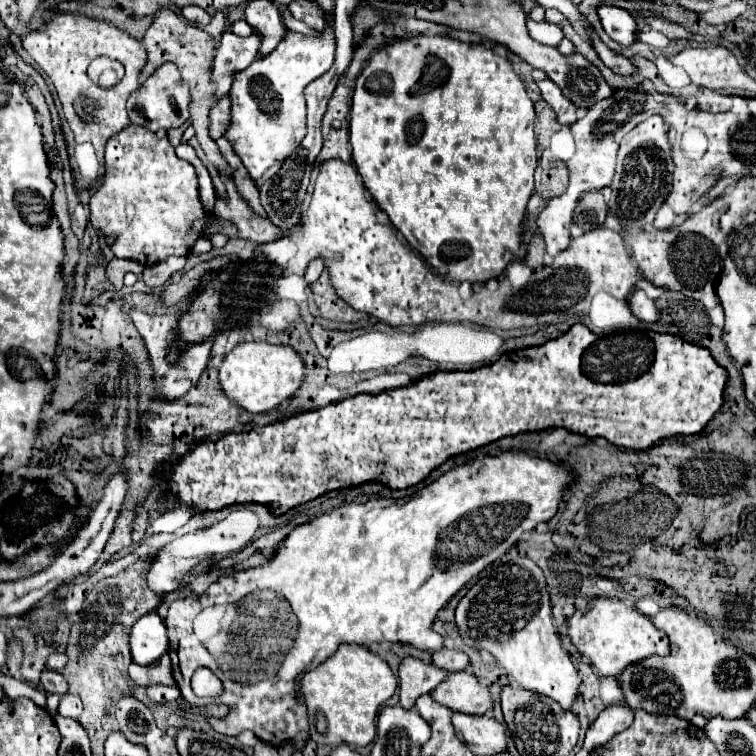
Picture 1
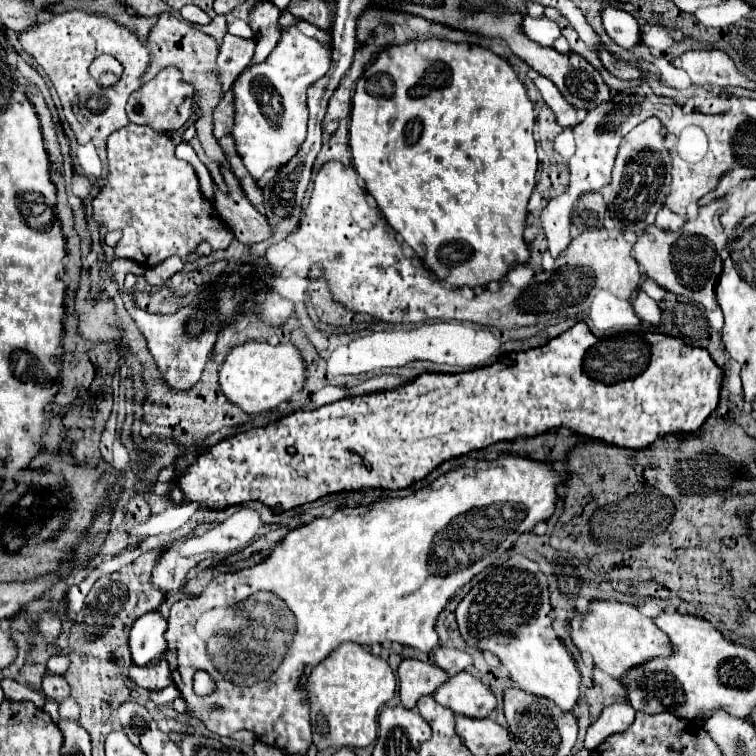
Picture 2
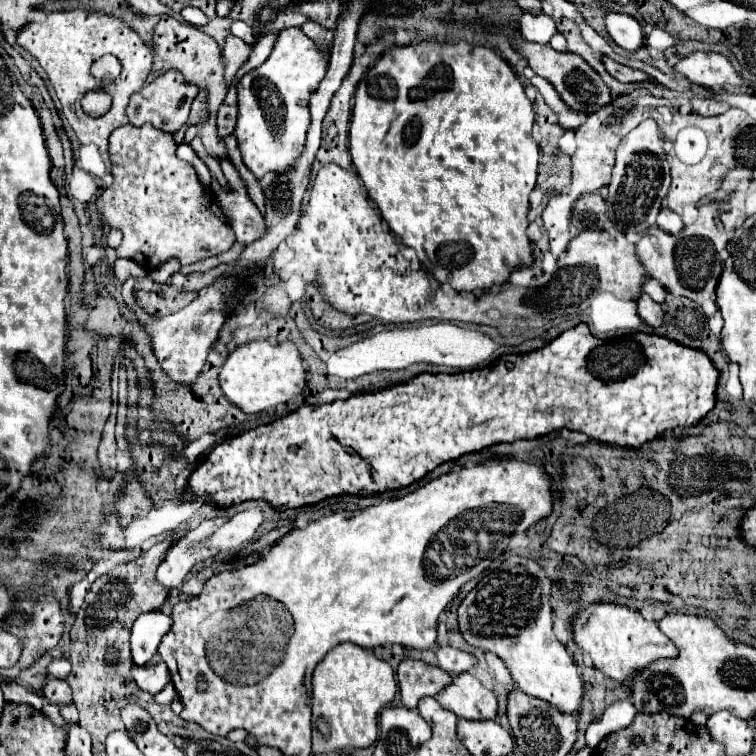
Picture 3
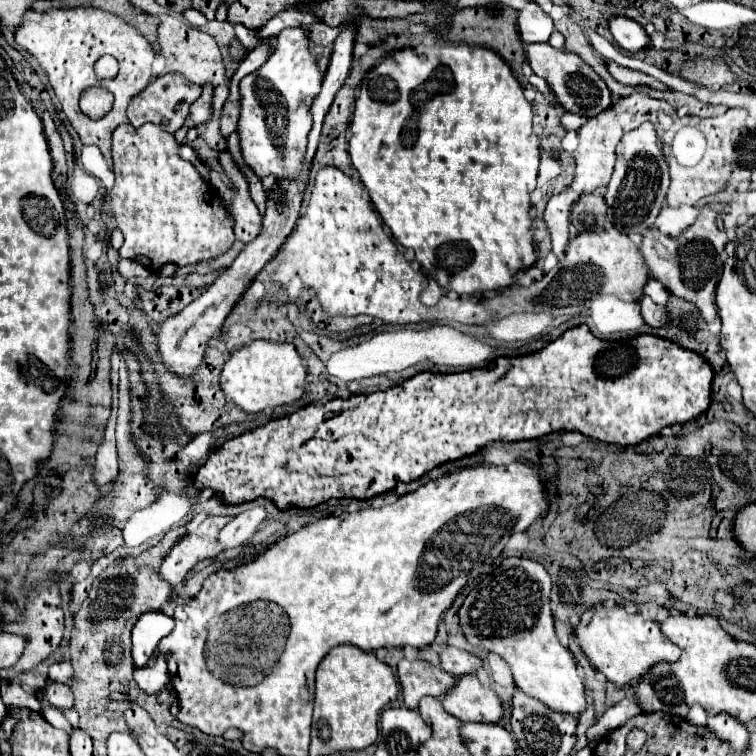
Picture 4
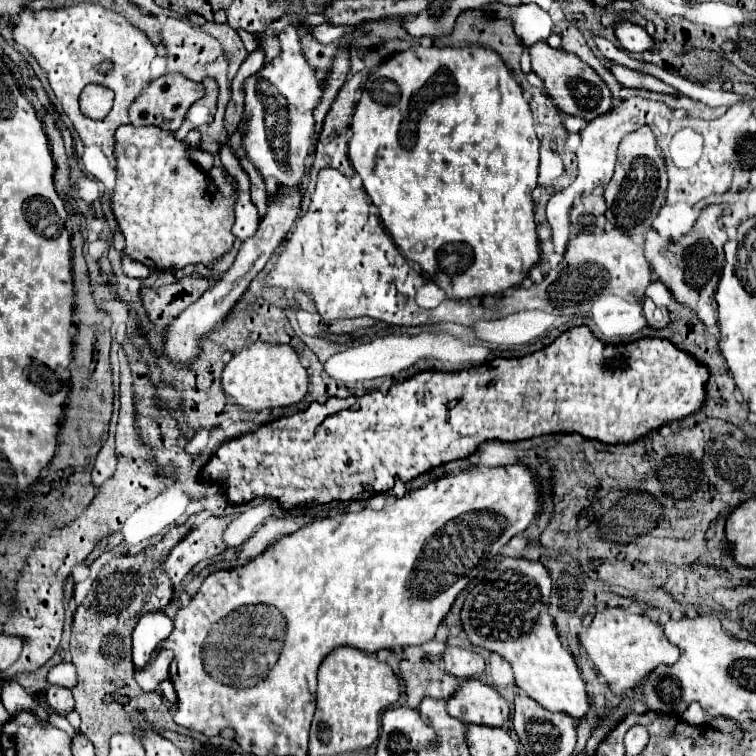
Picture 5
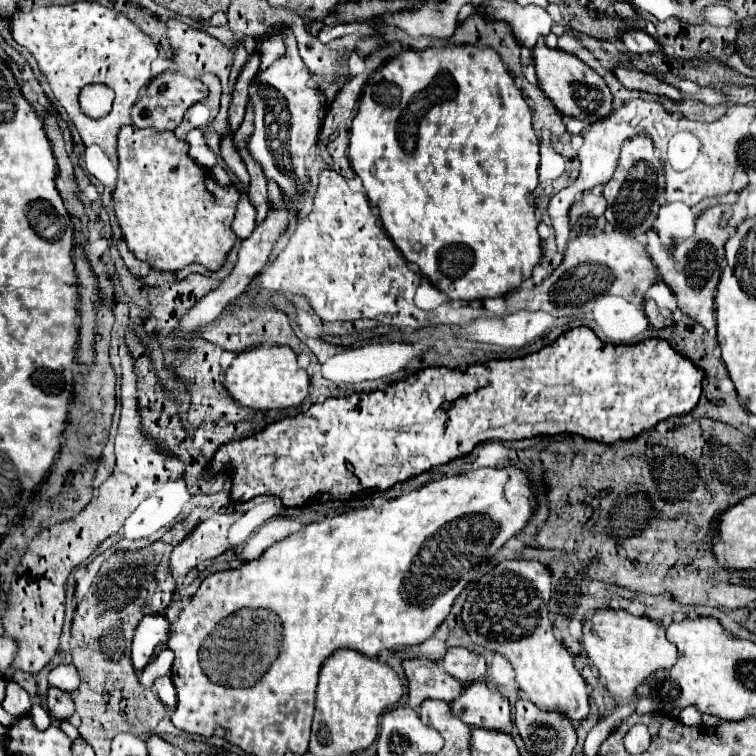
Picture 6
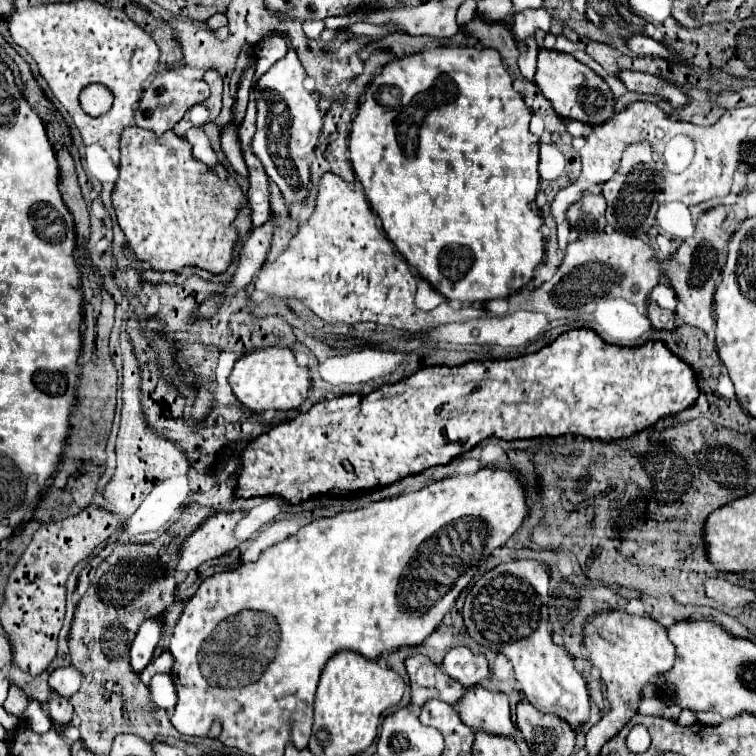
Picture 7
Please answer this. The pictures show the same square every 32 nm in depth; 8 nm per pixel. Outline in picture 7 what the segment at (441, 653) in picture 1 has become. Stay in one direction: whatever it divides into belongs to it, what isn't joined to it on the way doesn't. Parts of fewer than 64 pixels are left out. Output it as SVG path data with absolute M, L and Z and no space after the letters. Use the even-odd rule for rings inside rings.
M456 646L448 650L442 662L442 670L458 680L464 688L472 688L490 676L488 660L484 654L474 654L466 646Z

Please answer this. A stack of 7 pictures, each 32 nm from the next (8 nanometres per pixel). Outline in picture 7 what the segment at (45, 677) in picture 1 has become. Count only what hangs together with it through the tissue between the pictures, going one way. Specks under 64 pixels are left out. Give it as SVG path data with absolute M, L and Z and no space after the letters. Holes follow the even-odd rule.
M56 692L52 694L52 700L48 704L48 712L50 712L50 720L58 726L58 728L64 728L70 724L72 716L74 716L74 710L72 710L72 704L68 702L68 698L64 696L58 696Z

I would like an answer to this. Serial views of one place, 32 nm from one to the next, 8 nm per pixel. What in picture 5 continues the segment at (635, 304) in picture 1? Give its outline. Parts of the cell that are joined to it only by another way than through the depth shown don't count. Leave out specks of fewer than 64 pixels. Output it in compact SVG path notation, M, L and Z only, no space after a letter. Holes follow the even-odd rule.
M650 298L644 300L644 316L646 316L646 320L652 328L664 328L670 322L670 312L668 310L658 310L656 304Z

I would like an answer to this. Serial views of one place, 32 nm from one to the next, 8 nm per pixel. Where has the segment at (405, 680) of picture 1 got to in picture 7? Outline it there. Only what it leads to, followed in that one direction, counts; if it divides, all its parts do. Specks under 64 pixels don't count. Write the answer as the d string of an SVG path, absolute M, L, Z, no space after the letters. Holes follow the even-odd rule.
M414 654L406 660L406 670L410 676L410 688L412 688L412 704L424 706L428 700L438 698L448 704L456 704L466 688L452 680L448 674L442 672L440 666L436 666L428 656Z

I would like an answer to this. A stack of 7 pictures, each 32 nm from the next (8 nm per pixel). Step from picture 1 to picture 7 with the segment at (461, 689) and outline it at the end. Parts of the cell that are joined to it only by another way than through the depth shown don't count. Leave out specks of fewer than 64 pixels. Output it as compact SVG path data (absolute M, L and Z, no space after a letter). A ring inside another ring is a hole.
M472 686L466 690L464 698L456 702L454 710L474 732L508 738L514 738L516 734L516 728L510 720L508 696L502 692L490 692L482 686Z

